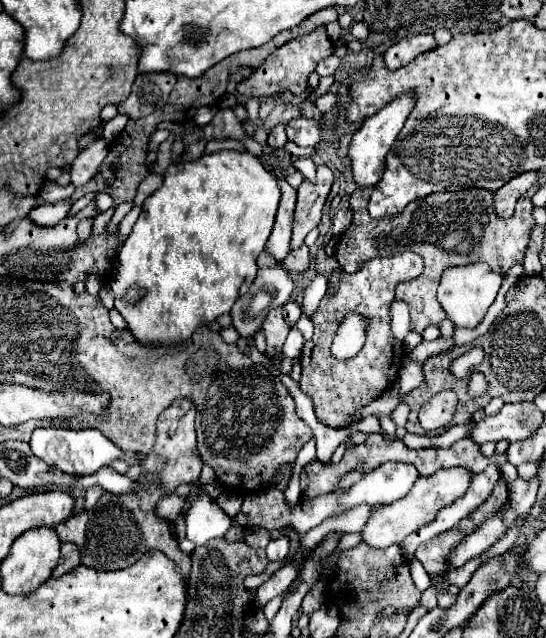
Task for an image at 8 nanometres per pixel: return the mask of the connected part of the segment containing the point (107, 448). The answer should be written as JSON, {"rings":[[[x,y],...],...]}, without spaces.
{"rings":[[[38,427],[32,431],[30,437],[30,449],[32,453],[42,459],[46,465],[60,469],[68,475],[92,475],[102,465],[112,463],[118,457],[124,457],[130,465],[138,465],[140,457],[132,451],[122,453],[108,437],[102,435],[98,429],[60,429],[60,427]]]}

